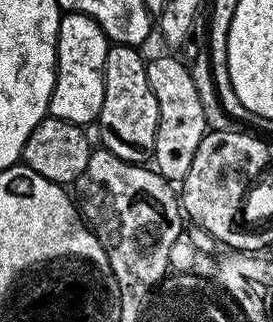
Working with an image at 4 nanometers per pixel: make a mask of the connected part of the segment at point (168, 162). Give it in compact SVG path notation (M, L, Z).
M167 52L160 59L147 62L149 86L158 100L157 140L152 157L156 173L167 182L180 184L186 172L190 172L194 152L198 152L198 144L202 144L209 128L206 112L202 112L202 100L198 100L198 88L194 88L191 69L172 56Z

